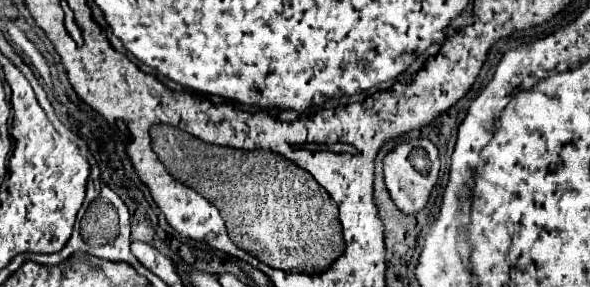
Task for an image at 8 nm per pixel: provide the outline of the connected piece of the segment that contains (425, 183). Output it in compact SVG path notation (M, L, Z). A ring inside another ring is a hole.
M417 137L413 141L403 141L393 151L389 151L383 159L383 171L385 171L385 185L393 199L393 203L403 213L417 213L425 207L431 189L437 183L439 175L439 153L437 147L427 137Z

